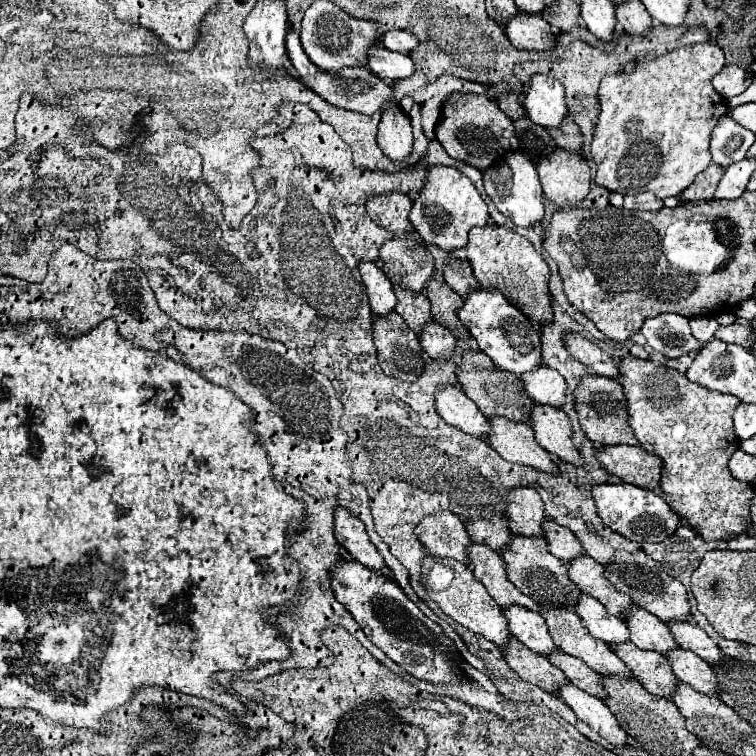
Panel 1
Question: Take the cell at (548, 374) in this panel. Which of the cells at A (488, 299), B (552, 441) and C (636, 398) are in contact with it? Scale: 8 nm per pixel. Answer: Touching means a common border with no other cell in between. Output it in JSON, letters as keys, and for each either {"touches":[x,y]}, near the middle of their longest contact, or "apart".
{"A":{"touches":[530,370]},"B":{"touches":[547,404]},"C":"apart"}

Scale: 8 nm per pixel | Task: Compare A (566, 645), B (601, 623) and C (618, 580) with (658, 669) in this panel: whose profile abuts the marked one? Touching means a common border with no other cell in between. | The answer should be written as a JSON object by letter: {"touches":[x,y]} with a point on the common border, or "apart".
{"A":{"touches":[621,660]},"B":{"touches":[618,642]},"C":"apart"}

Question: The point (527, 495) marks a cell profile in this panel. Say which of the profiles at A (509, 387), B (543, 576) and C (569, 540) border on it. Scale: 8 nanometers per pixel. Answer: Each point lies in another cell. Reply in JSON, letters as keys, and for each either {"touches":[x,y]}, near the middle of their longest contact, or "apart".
{"A":"apart","B":{"touches":[527,535]},"C":{"touches":[541,527]}}

